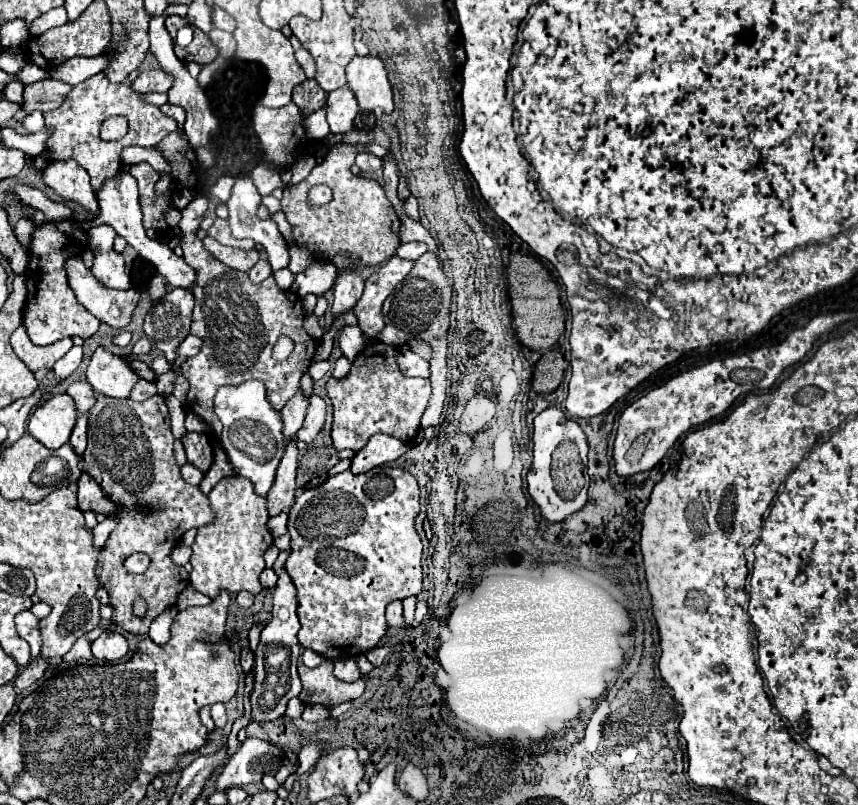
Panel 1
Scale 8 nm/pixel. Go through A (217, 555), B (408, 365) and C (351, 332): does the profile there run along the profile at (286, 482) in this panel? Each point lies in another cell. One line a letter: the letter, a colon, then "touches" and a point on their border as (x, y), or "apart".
A: touches (266, 506)
B: apart
C: apart

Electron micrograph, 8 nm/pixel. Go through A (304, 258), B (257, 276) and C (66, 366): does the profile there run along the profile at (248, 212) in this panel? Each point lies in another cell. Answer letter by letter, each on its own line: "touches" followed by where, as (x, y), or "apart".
A: touches (288, 255)
B: touches (270, 265)
C: apart

